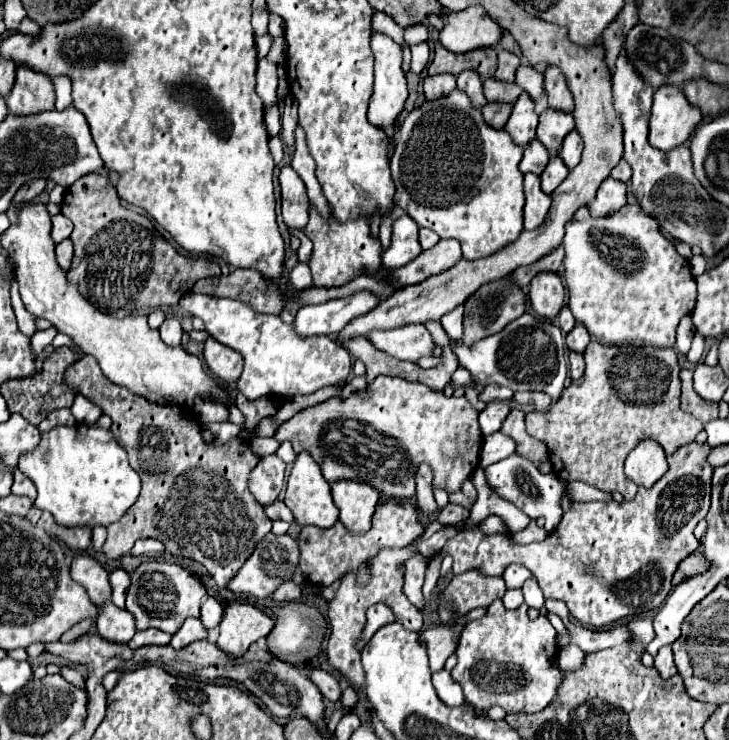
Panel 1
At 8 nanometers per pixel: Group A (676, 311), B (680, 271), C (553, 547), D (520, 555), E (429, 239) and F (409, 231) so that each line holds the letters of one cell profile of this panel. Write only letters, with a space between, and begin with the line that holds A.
A B
C D
E
F

